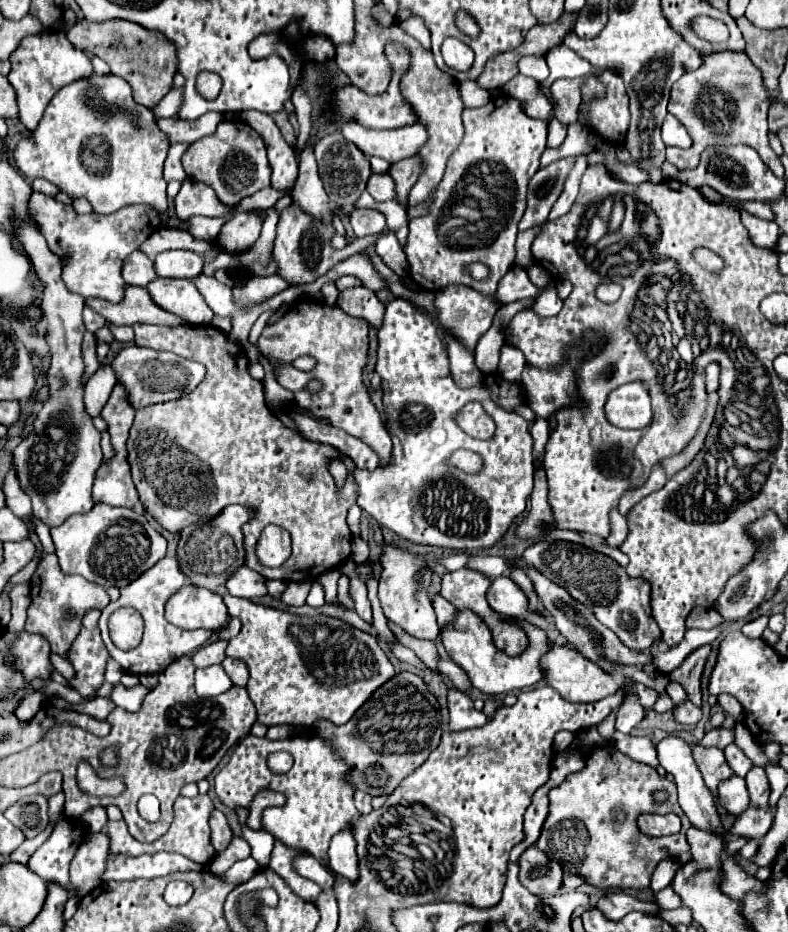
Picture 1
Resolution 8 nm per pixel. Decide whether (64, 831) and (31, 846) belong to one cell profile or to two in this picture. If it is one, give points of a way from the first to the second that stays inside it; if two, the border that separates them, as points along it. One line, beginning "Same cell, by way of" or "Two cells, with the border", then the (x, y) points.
Two cells, with the border (27, 865), (31, 856), (37, 851), (37, 848), (42, 846), (47, 841), (47, 838), (51, 836), (55, 824)

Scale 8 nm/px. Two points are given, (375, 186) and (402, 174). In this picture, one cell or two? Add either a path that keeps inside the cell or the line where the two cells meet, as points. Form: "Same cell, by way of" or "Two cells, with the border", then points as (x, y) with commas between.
Two cells, with the border (388, 173), (391, 175), (391, 178), (393, 178), (396, 184), (396, 199)

